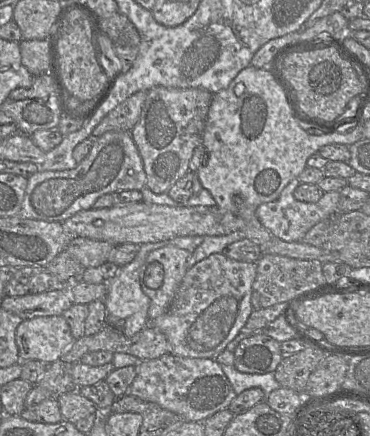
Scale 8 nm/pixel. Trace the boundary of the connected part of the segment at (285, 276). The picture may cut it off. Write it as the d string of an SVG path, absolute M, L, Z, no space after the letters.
M274 254L263 255L257 262L256 278L252 286L251 304L253 310L293 302L307 293L331 284L326 282L322 263L319 261L295 259Z

